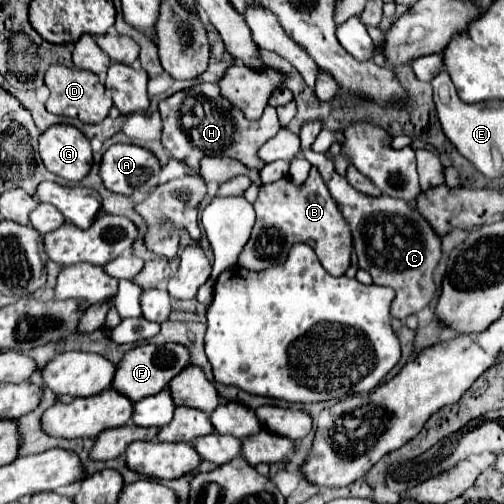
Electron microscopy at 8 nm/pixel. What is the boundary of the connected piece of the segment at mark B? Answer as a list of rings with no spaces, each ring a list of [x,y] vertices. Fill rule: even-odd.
[[[311,167],[309,177],[303,185],[295,185],[289,177],[283,177],[271,185],[263,185],[253,205],[257,221],[247,245],[239,253],[239,267],[245,267],[249,271],[269,269],[271,265],[283,263],[295,243],[305,243],[313,247],[321,265],[333,277],[341,277],[349,269],[349,259],[353,251],[351,233],[341,211],[337,209],[337,203],[329,197],[329,191],[315,167]]]

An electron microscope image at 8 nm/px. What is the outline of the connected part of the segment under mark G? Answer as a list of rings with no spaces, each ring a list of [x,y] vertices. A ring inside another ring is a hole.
[[[53,125],[39,137],[45,167],[67,181],[81,181],[93,165],[89,139],[73,125]]]

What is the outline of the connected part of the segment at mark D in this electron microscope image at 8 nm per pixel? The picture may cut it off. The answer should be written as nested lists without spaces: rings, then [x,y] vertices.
[[[51,65],[45,73],[45,85],[49,87],[51,95],[47,99],[47,111],[55,115],[65,115],[79,119],[83,123],[101,123],[109,109],[113,107],[109,95],[105,93],[105,87],[101,83],[101,77],[83,69],[69,69],[65,65]]]

